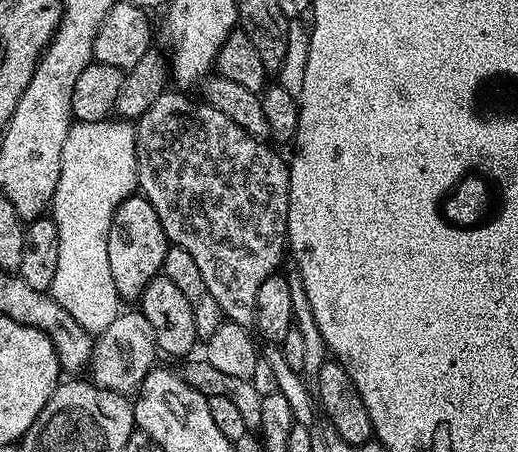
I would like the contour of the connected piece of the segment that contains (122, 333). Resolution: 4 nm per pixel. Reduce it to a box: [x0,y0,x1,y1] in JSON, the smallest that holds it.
[92,309,156,395]

